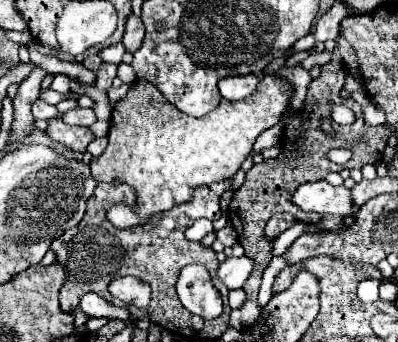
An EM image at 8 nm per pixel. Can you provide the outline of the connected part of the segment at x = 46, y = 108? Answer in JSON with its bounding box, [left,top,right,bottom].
[33,99,57,119]

